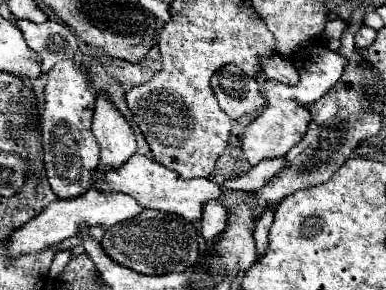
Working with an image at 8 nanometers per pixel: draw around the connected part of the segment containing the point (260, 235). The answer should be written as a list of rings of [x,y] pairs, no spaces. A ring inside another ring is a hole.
[[[268,207],[266,213],[262,213],[262,217],[256,221],[256,227],[254,227],[254,241],[256,241],[256,259],[260,259],[266,251],[266,245],[268,245],[268,229],[272,225],[272,219],[274,219],[274,211],[272,207]]]

